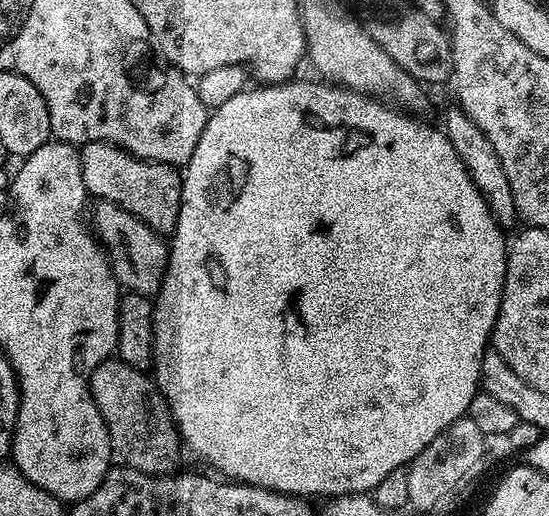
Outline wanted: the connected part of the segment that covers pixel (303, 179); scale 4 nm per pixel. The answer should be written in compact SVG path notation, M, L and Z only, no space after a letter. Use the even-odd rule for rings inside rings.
M292 78L292 79L290 79L290 80L288 80L288 81L287 81L287 83L286 83L286 84L265 84L265 85L262 85L262 86L254 86L254 87L255 87L255 88L252 88L252 86L247 86L247 87L245 87L245 88L244 88L244 89L243 89L243 91L241 91L241 92L239 92L239 93L237 93L237 94L235 94L235 95L233 95L233 98L230 98L230 100L229 100L229 102L224 102L224 103L222 103L222 105L221 105L221 107L219 107L219 108L217 108L217 109L214 109L214 111L212 111L212 112L211 112L211 113L210 113L210 115L208 115L208 116L207 116L207 117L206 117L206 120L205 120L205 123L204 123L204 126L203 126L203 129L202 129L202 130L201 130L201 142L197 142L197 150L193 150L193 158L189 158L189 162L188 162L188 163L187 163L187 164L186 164L186 165L185 165L185 167L184 167L184 168L183 168L183 169L182 169L182 172L181 172L181 179L182 179L182 182L183 182L183 185L182 185L182 186L181 186L181 206L180 206L180 207L179 207L179 217L178 217L178 218L177 218L177 222L176 222L176 223L175 223L175 230L174 230L174 233L173 233L173 235L172 235L172 236L171 236L171 237L170 237L170 240L169 240L169 251L168 251L168 253L167 253L167 269L166 269L166 270L165 270L165 274L164 274L164 275L163 275L163 281L162 281L162 282L161 282L161 286L160 286L160 287L159 287L159 290L158 290L158 292L156 292L156 293L155 293L155 295L154 295L154 297L153 297L153 379L154 379L154 381L155 381L155 386L156 386L156 388L158 388L158 390L159 390L159 393L160 393L160 394L161 394L161 395L162 395L162 396L163 396L163 400L164 400L164 402L166 402L166 404L167 404L167 409L168 409L168 410L169 410L169 411L171 411L171 413L173 413L173 414L179 414L179 412L187 412L187 411L189 411L189 410L190 410L190 408L195 408L195 407L197 407L197 406L198 406L198 404L200 404L200 408L199 408L199 412L200 412L200 414L201 414L201 415L203 415L203 420L199 420L199 421L197 421L197 422L196 422L196 424L182 424L182 423L180 423L180 424L179 424L179 425L178 425L178 429L179 429L179 438L180 438L180 441L181 441L181 444L182 444L182 447L183 447L183 448L184 448L184 449L186 449L186 451L187 451L187 448L188 448L188 450L189 450L189 451L191 451L191 452L192 452L192 454L193 454L193 455L195 455L195 456L196 456L196 458L197 458L197 459L199 459L199 460L204 460L204 462L205 462L205 463L207 463L207 464L208 464L208 466L209 466L209 467L211 467L211 468L216 468L216 470L215 470L215 469L211 469L211 470L214 470L214 471L215 471L215 472L216 472L216 473L218 473L218 475L219 475L219 476L220 476L220 477L223 477L223 478L226 478L226 479L227 479L227 480L228 480L228 481L231 481L231 482L238 482L238 483L240 483L240 484L252 484L252 485L253 485L253 486L257 486L257 487L258 487L258 488L264 488L264 489L265 489L265 490L269 490L269 491L270 491L270 492L281 492L281 493L284 493L284 494L286 494L286 495L289 495L289 496L294 496L294 497L296 497L296 498L312 498L312 497L311 497L311 496L323 496L323 497L322 497L322 498L334 498L334 497L337 497L337 496L357 496L357 495L360 495L360 494L367 494L367 493L370 493L370 492L371 492L371 491L372 491L372 490L373 490L373 489L374 489L374 488L376 488L376 487L377 487L377 486L378 486L378 484L379 484L379 483L380 483L380 482L381 482L381 478L389 478L389 474L393 474L393 470L397 470L397 469L398 469L398 468L401 468L401 469L406 469L406 467L407 467L407 465L408 465L408 464L410 464L410 463L411 463L411 460L412 460L412 459L413 459L413 458L417 458L417 454L421 454L421 450L425 450L425 446L429 446L429 442L433 442L433 438L437 438L437 434L441 434L441 430L445 430L445 429L446 429L446 428L448 428L448 427L449 427L449 425L450 425L450 424L452 424L452 423L453 423L453 422L457 422L457 421L458 421L458 420L461 420L461 419L464 419L464 417L466 417L466 416L467 416L467 407L468 407L468 406L469 406L469 402L473 402L473 398L474 398L474 397L475 397L475 393L476 393L476 391L477 391L477 389L478 389L478 388L479 388L479 387L480 387L480 384L481 384L481 381L480 381L480 378L479 378L479 371L480 371L480 370L481 370L481 358L482 358L482 357L483 357L483 353L484 353L484 352L486 352L486 351L488 351L488 348L489 348L489 337L490 337L490 334L491 334L491 331L492 331L492 330L493 330L493 326L494 326L494 325L495 325L495 319L496 319L496 318L497 318L497 314L498 314L498 313L499 313L499 307L500 307L500 306L501 306L501 298L502 298L502 297L503 297L503 283L504 283L504 282L505 282L505 270L506 270L506 269L507 269L507 246L508 246L508 243L509 243L509 240L508 240L508 237L507 237L507 236L506 236L506 235L505 235L505 236L504 236L504 237L503 237L503 232L504 232L504 229L503 229L503 228L502 228L502 227L501 227L501 226L500 226L500 225L499 225L499 223L498 223L498 222L496 222L496 220L495 220L495 219L494 219L494 218L493 218L493 214L492 214L492 213L491 213L491 211L490 211L490 210L489 210L489 206L488 206L488 205L487 205L487 203L486 203L486 202L485 202L485 198L484 198L484 197L483 197L483 195L481 195L481 194L480 194L480 192L479 192L479 191L478 191L478 190L477 190L477 186L476 186L476 185L475 185L475 184L474 184L474 183L473 183L473 181L471 181L471 179L470 179L470 178L469 178L469 174L468 174L468 173L467 173L467 172L466 172L466 171L465 171L465 170L464 170L464 168L463 168L463 163L462 163L462 162L461 162L461 158L457 158L457 150L453 150L453 146L452 146L452 145L451 145L451 143L450 143L450 142L449 142L449 138L448 138L448 137L447 137L447 133L446 133L446 132L444 132L444 131L443 131L443 129L442 129L442 127L439 127L439 126L435 126L435 128L430 128L430 126L429 126L429 125L427 125L427 124L422 124L422 122L421 122L421 121L419 121L419 120L422 120L422 119L420 119L420 117L419 117L419 116L418 116L418 115L415 115L415 114L408 114L408 113L406 113L406 112L404 112L404 111L402 111L402 110L400 110L400 109L398 109L398 108L396 108L396 107L394 107L394 106L392 106L392 105L390 105L390 104L388 104L388 103L386 103L386 102L382 102L382 101L380 101L380 100L376 100L376 99L375 99L375 97L374 97L374 96L362 96L362 95L361 95L361 93L360 93L360 92L351 92L351 91L350 91L350 90L348 90L348 89L347 89L347 88L336 88L336 87L335 87L335 85L333 85L333 84L329 84L329 83L326 83L326 82L318 82L318 83L319 83L319 84L314 84L314 82L313 82L313 81L311 81L311 80L299 80L299 79L300 79L300 78Z

